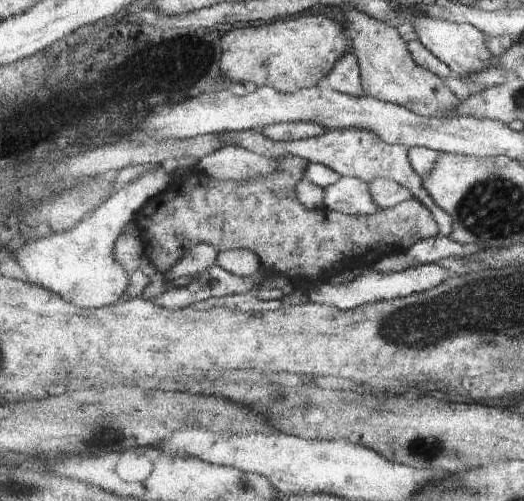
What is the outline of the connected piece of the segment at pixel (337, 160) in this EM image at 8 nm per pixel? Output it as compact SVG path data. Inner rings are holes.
M351 127L351 129L329 130L321 137L313 137L304 140L293 140L290 142L277 141L263 136L253 130L227 131L219 133L225 139L230 139L230 145L241 146L268 158L279 158L280 156L297 156L310 161L311 164L323 164L333 169L342 176L361 178L367 183L373 183L377 178L389 178L397 183L408 187L415 198L421 200L436 218L440 227L441 236L450 236L453 231L453 218L426 190L422 177L413 169L410 162L409 150L401 144L388 144L383 139L375 137L375 133Z

